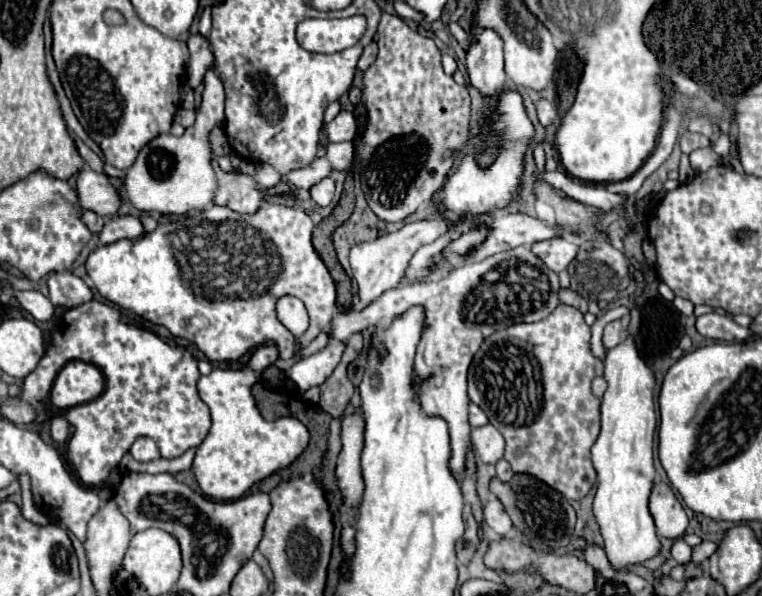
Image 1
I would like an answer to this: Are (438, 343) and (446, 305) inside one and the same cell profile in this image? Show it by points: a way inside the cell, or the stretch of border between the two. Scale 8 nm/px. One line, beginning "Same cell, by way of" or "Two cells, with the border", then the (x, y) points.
Same cell, by way of (440, 320)

